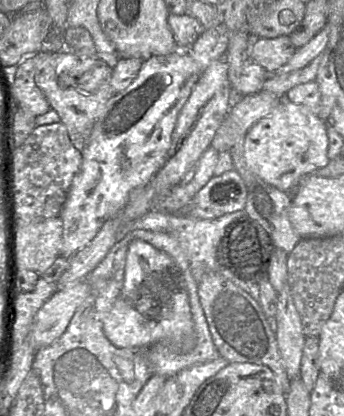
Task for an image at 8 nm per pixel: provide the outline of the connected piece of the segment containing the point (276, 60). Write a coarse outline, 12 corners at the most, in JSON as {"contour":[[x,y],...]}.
{"contour":[[288,36],[255,38],[249,57],[268,73],[296,50]]}

